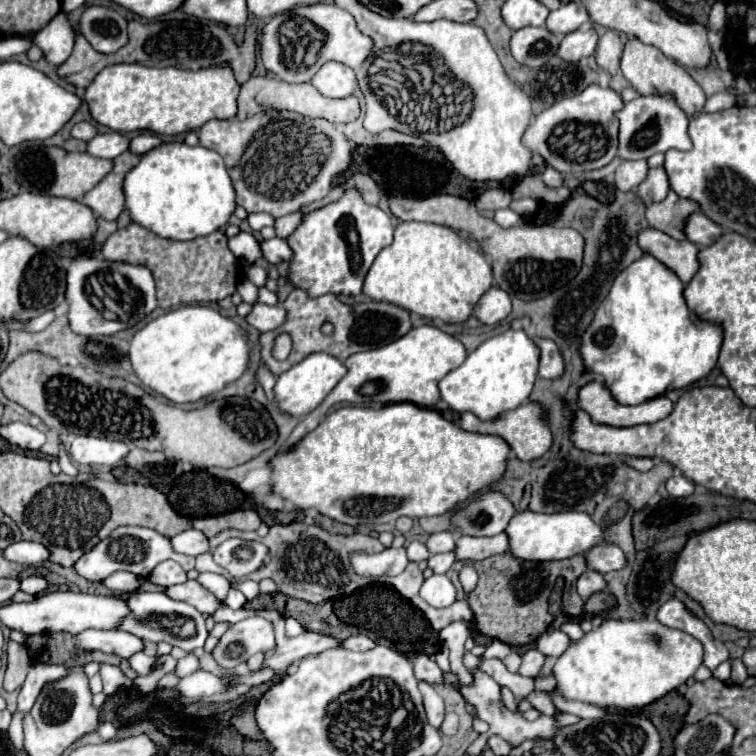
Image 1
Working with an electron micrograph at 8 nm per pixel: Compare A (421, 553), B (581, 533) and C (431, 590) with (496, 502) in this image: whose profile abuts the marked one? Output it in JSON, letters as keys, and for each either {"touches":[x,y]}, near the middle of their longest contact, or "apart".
{"A":"apart","B":{"touches":[510,520]},"C":"apart"}

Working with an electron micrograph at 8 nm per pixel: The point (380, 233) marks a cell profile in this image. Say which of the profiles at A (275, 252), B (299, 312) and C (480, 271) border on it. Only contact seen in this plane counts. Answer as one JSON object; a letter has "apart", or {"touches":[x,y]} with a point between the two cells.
{"A":{"touches":[291,249]},"B":{"touches":[319,295]},"C":{"touches":[373,261]}}

